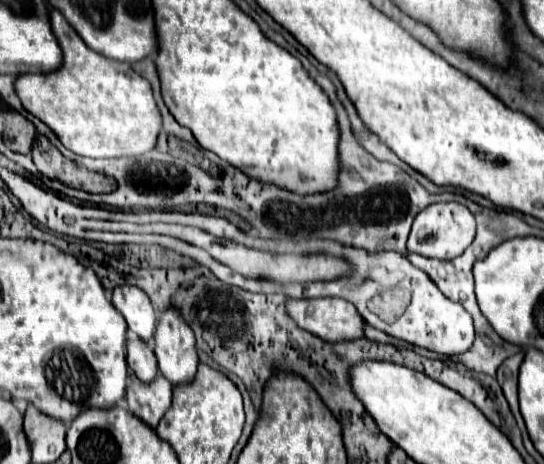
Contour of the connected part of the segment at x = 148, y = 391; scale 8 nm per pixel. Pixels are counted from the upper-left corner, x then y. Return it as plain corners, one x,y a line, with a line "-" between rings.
135,374
129,376
127,394
125,394
127,408
143,422
147,422
151,428
157,428
159,420
171,406
171,396
173,396
171,382
167,382
167,378
163,376
157,376
147,384
139,382

